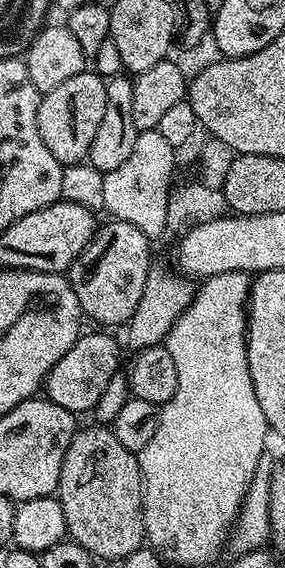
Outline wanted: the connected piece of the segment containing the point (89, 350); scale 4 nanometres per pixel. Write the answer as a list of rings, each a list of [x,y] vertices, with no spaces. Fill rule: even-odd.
[[[96,329],[93,335],[81,334],[80,338],[76,340],[76,344],[64,354],[62,361],[58,361],[58,365],[54,365],[54,369],[50,371],[46,380],[46,397],[51,403],[60,405],[62,409],[73,413],[81,413],[80,411],[91,412],[95,408],[96,399],[102,397],[106,385],[110,385],[110,381],[121,370],[120,347],[108,335],[111,334],[100,329]]]

